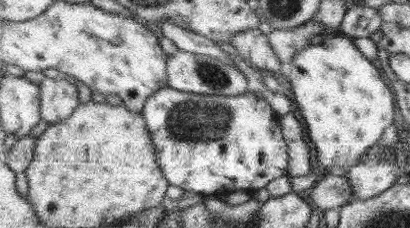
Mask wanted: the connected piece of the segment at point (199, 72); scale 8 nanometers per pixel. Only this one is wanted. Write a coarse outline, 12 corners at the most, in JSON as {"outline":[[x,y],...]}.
{"outline":[[179,49],[168,57],[169,86],[240,96],[247,77],[233,64]]}

